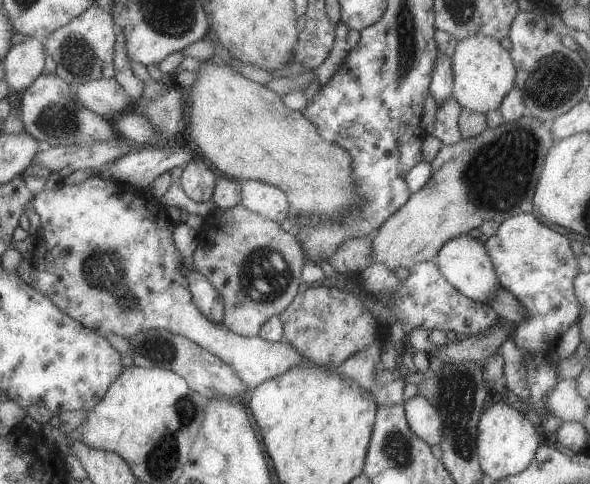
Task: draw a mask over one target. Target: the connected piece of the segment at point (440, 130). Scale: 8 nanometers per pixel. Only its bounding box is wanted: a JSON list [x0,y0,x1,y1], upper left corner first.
[433,98,463,145]

